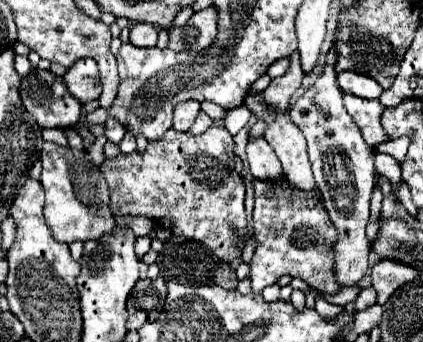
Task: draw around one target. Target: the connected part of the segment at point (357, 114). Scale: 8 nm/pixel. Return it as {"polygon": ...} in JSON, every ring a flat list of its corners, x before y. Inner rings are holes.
{"polygon":[[344,94,344,106,358,124,368,146,388,140,388,136,382,132,380,126,380,114,384,106,378,100,364,100,364,98,356,98,354,94]]}

